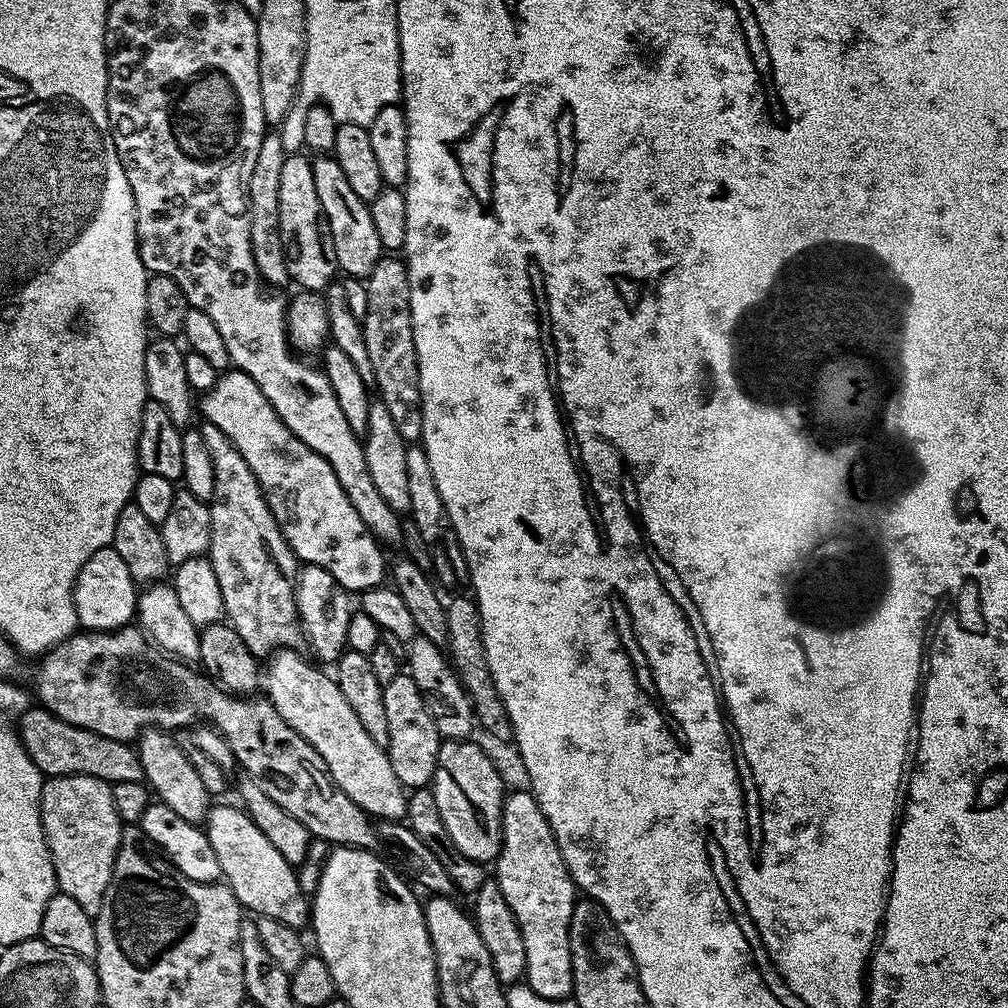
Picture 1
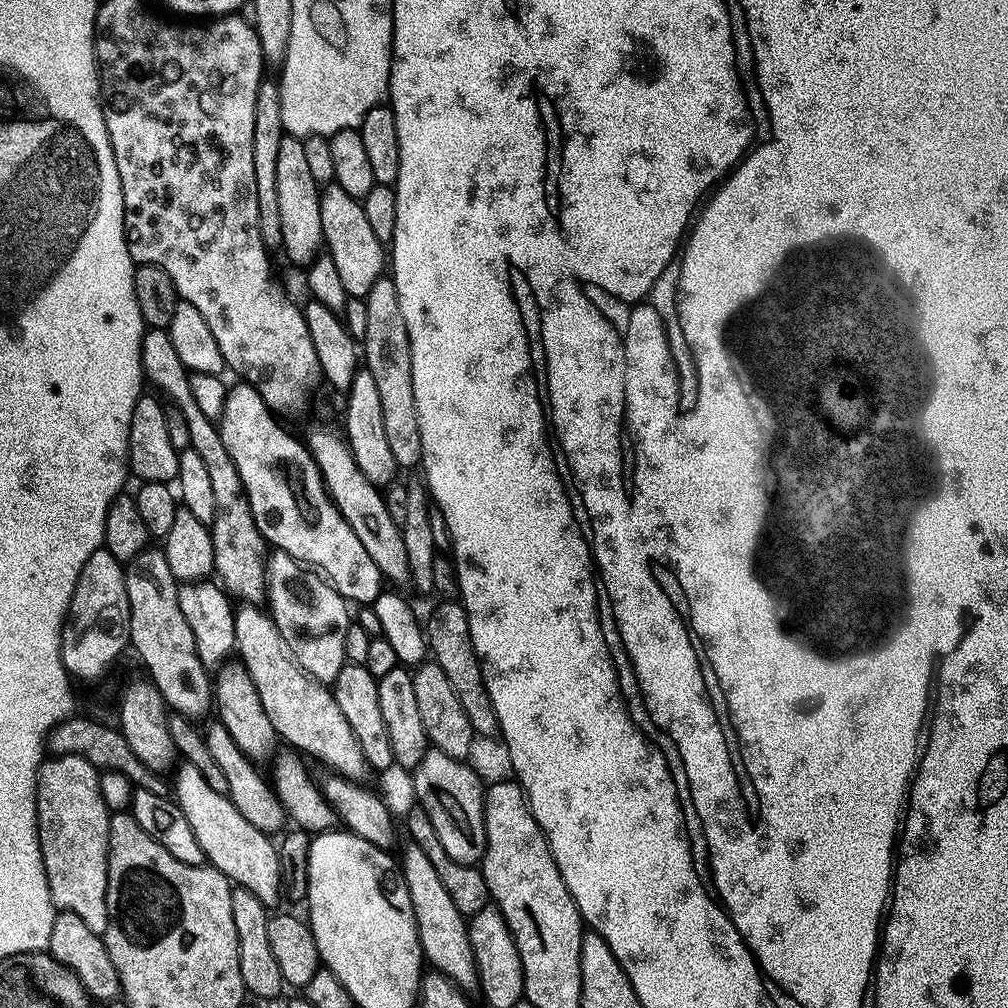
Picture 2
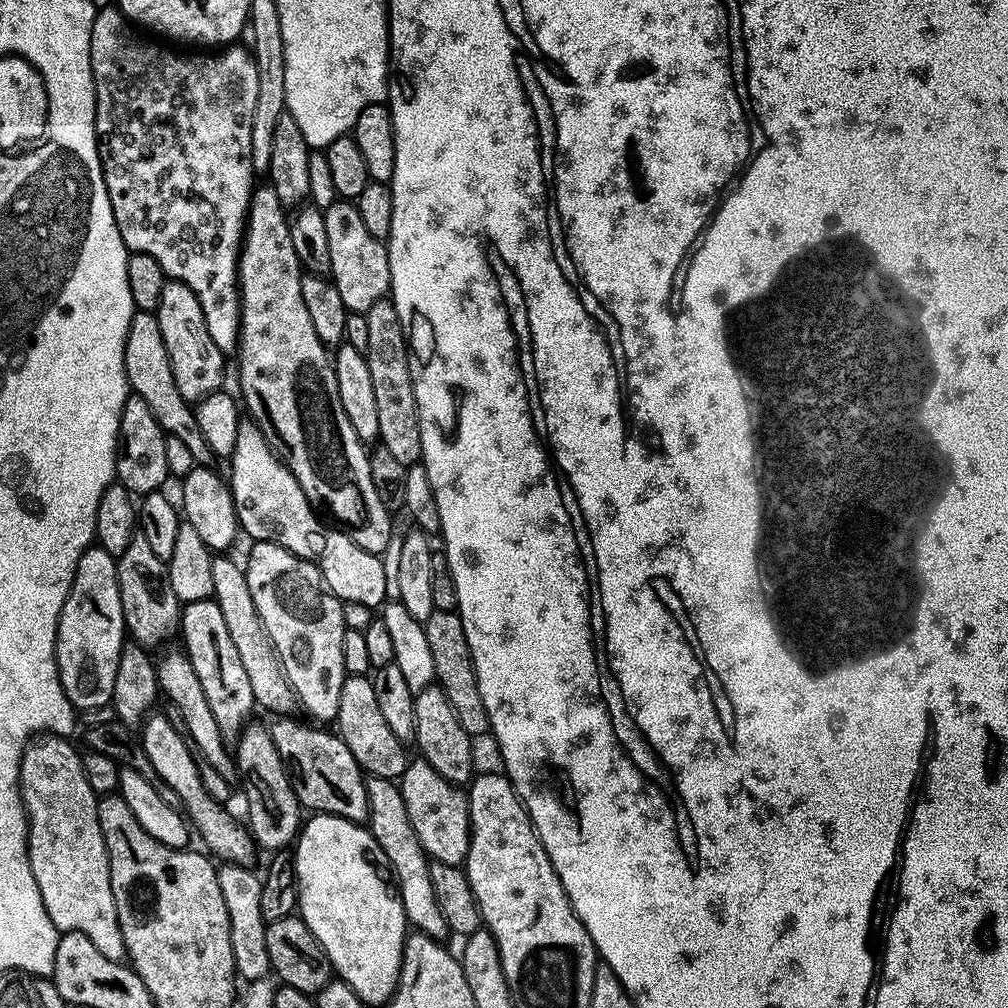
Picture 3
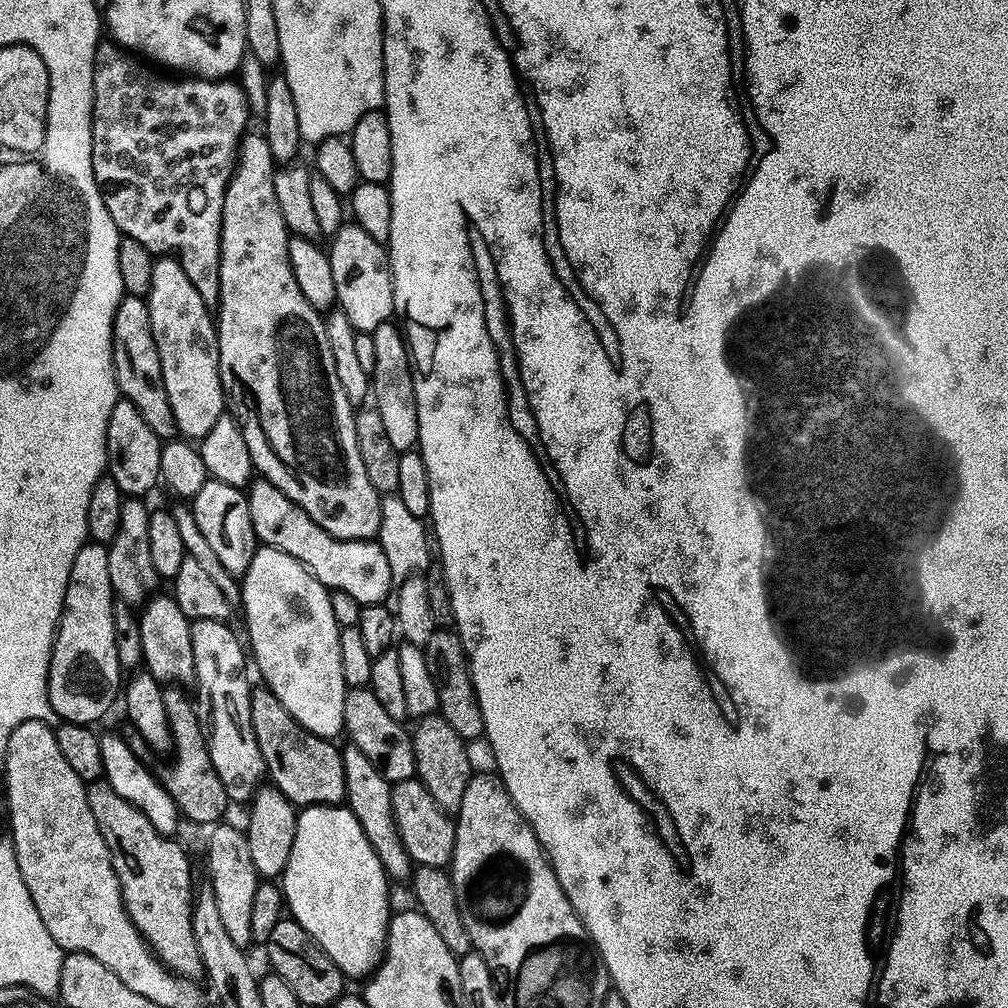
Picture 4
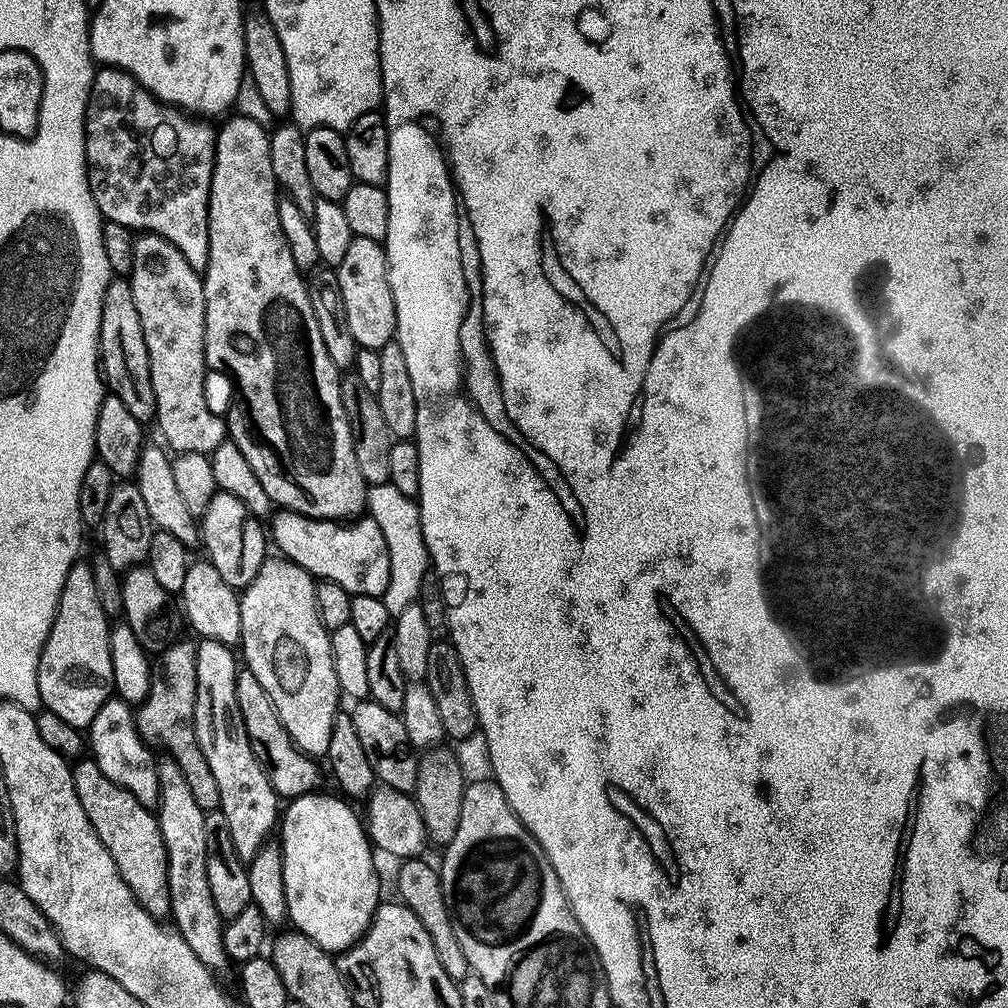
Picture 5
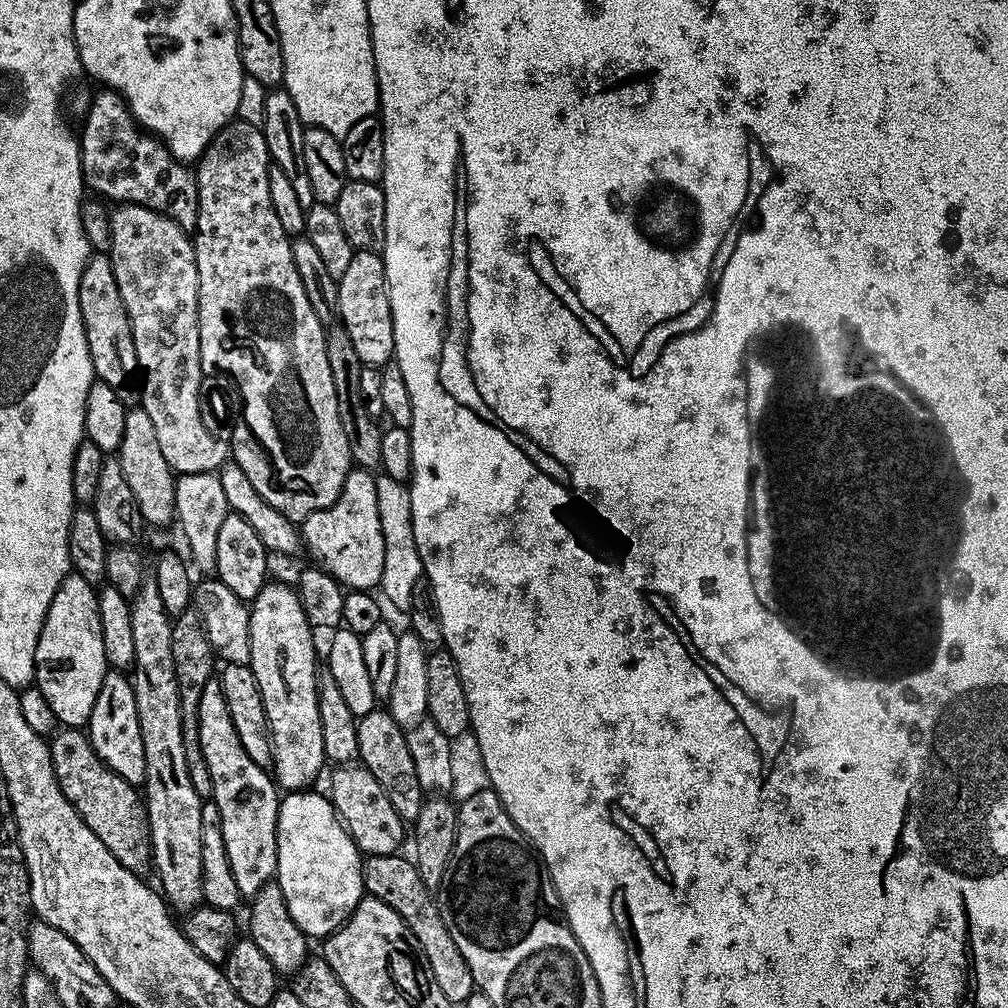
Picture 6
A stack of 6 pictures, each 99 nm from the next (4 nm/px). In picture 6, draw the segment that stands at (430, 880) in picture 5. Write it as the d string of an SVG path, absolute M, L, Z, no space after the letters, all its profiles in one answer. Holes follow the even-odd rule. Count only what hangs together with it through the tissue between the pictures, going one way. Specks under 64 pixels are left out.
M393 854L368 856L363 864L365 893L386 902L408 923L408 929L416 936L416 944L423 952L424 959L428 961L434 974L434 982L438 982L442 994L446 994L453 1006L463 1005L465 1000L471 998L476 983L470 974L466 958L462 958L458 946L454 946L454 938L450 938L443 911L438 907L437 901L436 904L432 901L432 896L428 893L431 892L429 885L425 884L424 879L418 874L415 863L409 857L407 860L404 854Z

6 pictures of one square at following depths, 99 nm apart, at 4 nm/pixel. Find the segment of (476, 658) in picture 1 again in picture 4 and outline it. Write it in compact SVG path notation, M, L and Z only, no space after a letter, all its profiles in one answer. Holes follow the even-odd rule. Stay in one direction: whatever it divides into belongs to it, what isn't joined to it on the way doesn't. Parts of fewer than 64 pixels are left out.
M444 626L437 627L436 632L430 634L430 642L426 642L422 647L426 662L430 666L430 674L434 678L434 686L438 690L438 715L446 718L446 722L450 722L454 729L454 734L458 734L466 742L483 737L484 719L460 633Z

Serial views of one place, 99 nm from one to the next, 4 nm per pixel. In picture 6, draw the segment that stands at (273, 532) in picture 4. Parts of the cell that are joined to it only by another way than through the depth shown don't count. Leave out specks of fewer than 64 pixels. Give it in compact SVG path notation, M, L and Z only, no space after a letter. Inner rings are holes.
M353 467L338 498L326 510L312 512L299 525L303 547L315 563L348 590L372 590L382 578L385 543L378 520L377 477L369 469Z

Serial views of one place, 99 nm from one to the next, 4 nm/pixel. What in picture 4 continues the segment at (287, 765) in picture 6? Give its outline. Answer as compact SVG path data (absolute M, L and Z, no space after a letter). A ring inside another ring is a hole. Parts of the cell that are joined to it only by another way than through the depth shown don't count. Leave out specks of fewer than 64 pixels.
M260 546L242 578L240 598L244 608L244 624L248 627L246 644L251 659L252 656L256 659L256 668L264 679L261 681L301 728L325 738L341 735L344 732L344 703L349 686L342 674L342 627L335 620L329 589L318 582L306 565L290 558L290 554L277 548Z

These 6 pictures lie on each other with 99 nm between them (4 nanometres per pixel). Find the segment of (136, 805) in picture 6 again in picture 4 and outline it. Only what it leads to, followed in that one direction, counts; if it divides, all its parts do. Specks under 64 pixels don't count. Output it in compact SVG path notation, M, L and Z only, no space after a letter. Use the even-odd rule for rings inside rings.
M101 778L87 785L90 814L94 814L94 822L98 822L102 838L112 855L112 865L120 883L120 893L124 899L124 909L134 926L140 931L148 947L156 954L156 959L168 969L169 972L181 978L199 977L204 970L200 961L198 946L192 937L192 914L190 911L190 898L188 900L188 887L192 884L192 868L188 865L188 856L175 843L175 839L161 836L154 826L150 826L150 818L142 814L122 794L118 794L108 784L107 779Z

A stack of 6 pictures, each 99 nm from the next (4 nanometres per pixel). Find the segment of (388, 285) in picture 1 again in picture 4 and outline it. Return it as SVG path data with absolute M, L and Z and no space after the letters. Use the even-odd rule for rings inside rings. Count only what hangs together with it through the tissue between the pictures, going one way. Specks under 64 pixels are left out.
M395 323L378 326L372 332L374 338L374 370L370 374L370 400L382 417L382 423L394 450L410 452L417 447L418 402L414 394L412 357L408 355L406 336Z

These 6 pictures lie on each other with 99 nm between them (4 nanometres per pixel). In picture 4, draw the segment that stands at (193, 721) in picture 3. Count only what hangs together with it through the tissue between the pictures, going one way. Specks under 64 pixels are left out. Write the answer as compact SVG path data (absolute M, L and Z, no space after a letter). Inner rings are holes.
M171 594L160 595L153 595L138 612L140 629L142 630L143 667L162 686L195 685L192 621L186 614L182 614L175 596Z

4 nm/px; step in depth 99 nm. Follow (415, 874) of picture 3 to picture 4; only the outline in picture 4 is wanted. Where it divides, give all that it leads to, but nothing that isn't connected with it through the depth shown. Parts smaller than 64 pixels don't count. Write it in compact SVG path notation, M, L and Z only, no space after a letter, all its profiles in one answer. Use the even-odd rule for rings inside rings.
M348 746L341 751L340 757L344 763L348 787L346 804L351 815L359 822L364 837L368 839L369 849L393 881L407 881L413 871L414 861L408 857L408 852L404 849L404 844L396 830L392 813L392 784L376 769L374 762L370 762L370 758L362 754L362 750Z

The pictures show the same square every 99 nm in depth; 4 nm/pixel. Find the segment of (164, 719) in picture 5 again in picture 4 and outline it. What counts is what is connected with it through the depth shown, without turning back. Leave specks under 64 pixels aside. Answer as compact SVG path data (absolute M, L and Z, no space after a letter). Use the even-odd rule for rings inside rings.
M178 686L165 687L163 692L163 705L172 732L172 752L176 756L172 768L164 776L162 774L162 783L187 821L190 819L211 826L223 819L222 814L230 807L230 801L216 768L210 762L207 741L196 716L195 705L183 692Z

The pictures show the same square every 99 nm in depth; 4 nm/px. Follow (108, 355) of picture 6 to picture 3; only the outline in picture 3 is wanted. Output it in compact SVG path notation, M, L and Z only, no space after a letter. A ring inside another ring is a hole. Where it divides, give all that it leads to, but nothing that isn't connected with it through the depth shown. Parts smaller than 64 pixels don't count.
M133 311L132 321L126 334L126 350L124 351L124 369L129 389L146 406L150 406L150 414L158 422L165 434L182 438L190 454L194 454L197 465L208 466L213 463L212 447L206 442L202 430L198 430L196 414L189 401L178 394L178 386L174 383L174 370L170 370L170 358L166 354L166 342L162 342L162 330L158 330L155 312Z

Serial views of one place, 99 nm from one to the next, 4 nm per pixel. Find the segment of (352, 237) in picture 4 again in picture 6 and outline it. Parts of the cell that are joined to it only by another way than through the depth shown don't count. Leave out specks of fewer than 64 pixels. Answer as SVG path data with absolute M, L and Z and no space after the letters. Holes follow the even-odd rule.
M356 250L346 269L346 274L338 277L339 323L345 334L354 342L358 358L365 366L384 366L394 356L394 322L388 297L388 283L384 258L376 250Z

